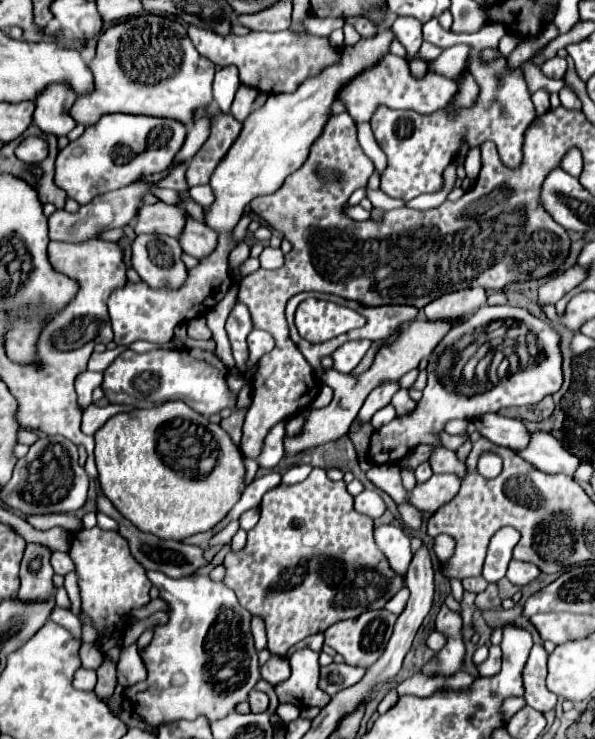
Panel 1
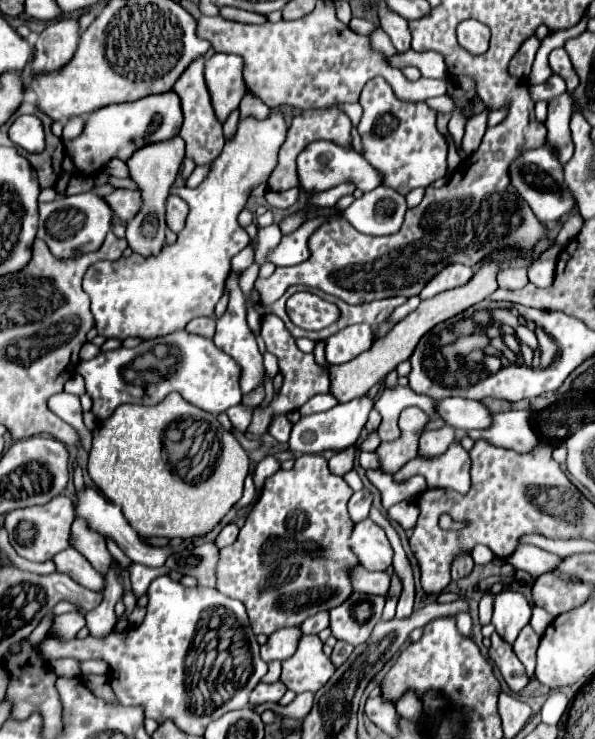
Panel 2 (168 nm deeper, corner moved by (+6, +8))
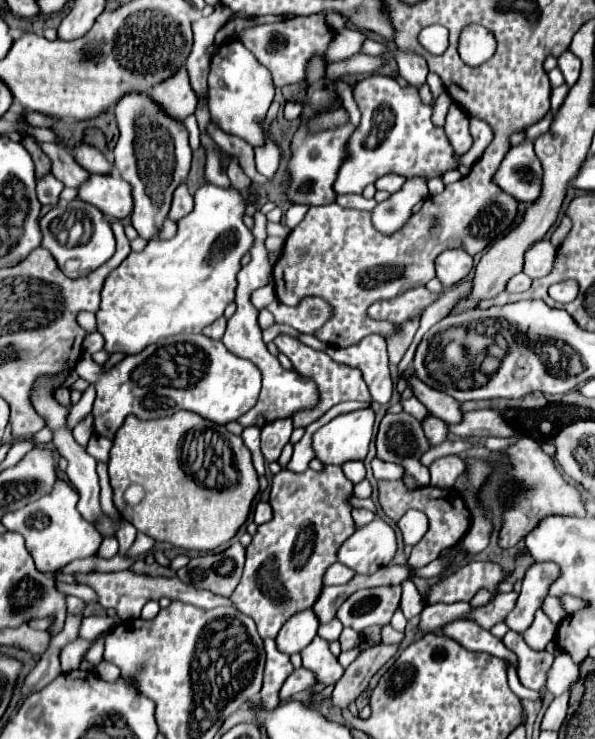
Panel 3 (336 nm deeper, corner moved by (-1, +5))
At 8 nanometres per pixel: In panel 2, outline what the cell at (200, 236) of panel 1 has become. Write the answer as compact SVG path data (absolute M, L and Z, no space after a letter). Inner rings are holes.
M169 196L167 198L167 226L175 234L179 234L185 228L185 220L189 214L189 206L185 200L179 196Z

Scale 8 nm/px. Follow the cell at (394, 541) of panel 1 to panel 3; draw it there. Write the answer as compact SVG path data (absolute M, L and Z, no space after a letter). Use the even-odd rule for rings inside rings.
M376 517L372 523L360 527L338 547L338 563L346 565L358 575L370 575L386 567L396 555L394 529Z

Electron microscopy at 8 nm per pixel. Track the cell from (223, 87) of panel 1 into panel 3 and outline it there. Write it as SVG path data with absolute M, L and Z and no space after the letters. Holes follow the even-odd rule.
M238 39L222 43L218 53L212 57L208 89L210 89L210 115L218 123L218 127L224 133L242 137L252 147L264 145L262 123L274 99L274 83L266 67L260 65L256 57Z

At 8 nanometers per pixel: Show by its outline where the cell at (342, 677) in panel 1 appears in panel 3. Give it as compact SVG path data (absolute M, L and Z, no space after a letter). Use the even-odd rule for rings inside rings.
M344 627L340 635L340 645L342 645L342 651L354 649L360 645L360 635L354 633L354 629Z

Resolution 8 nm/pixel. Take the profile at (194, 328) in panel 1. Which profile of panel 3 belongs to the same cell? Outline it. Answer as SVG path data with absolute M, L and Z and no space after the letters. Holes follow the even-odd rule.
M220 317L220 319L216 319L214 323L210 323L208 327L204 327L202 333L204 333L206 337L210 337L210 339L222 339L224 329L226 329L226 317Z

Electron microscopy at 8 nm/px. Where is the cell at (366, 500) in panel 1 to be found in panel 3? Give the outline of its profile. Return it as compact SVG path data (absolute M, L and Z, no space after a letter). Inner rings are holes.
M352 509L352 519L354 519L356 527L362 527L362 525L370 523L374 517L376 515L372 511L368 511L368 509Z

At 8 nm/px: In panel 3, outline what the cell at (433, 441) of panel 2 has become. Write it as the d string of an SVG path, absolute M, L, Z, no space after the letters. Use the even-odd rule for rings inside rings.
M426 415L426 417L422 419L422 429L424 429L430 445L442 443L442 441L446 439L446 435L448 435L448 429L446 429L444 421L438 419L438 417L434 417L434 415Z

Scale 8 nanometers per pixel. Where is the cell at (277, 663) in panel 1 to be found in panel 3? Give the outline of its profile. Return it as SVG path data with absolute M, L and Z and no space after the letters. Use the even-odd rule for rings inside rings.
M304 609L294 613L280 629L276 643L278 649L282 649L282 653L298 653L302 651L314 637L316 637L316 629L318 629L320 621L314 613L314 609Z

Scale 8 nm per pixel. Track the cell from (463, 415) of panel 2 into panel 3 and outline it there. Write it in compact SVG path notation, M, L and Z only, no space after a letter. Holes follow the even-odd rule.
M416 375L408 377L408 387L412 389L414 397L426 405L428 413L440 417L446 423L458 423L462 419L462 411L458 409L458 401L454 397L428 387Z

